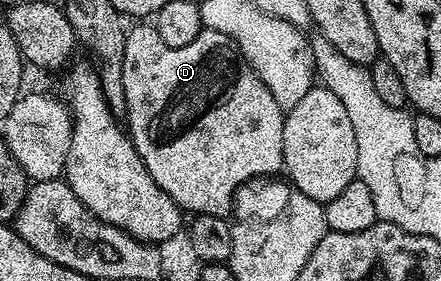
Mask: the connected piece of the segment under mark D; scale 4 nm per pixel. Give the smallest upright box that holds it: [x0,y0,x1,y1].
[123,23,285,217]

